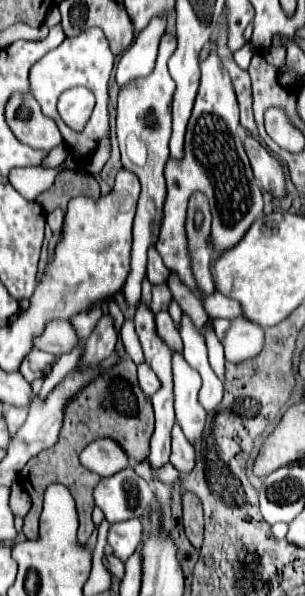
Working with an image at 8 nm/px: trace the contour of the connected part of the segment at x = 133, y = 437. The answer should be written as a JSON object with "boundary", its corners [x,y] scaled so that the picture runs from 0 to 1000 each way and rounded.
{"boundary":[[[393,602],[374,616],[341,619],[315,639],[302,639],[269,659],[256,659],[256,669],[230,673],[216,683],[216,700],[210,700],[210,716],[190,747],[138,757],[125,767],[92,773],[92,784],[79,787],[79,797],[66,797],[72,817],[98,827],[105,837],[105,854],[79,867],[79,898],[118,901],[125,898],[125,867],[138,857],[138,831],[164,810],[203,810],[216,814],[249,837],[256,847],[256,864],[262,864],[262,888],[256,888],[256,904],[262,911],[282,911],[289,901],[308,891],[302,878],[302,854],[308,854],[308,814],[315,797],[275,787],[256,773],[262,757],[334,733],[367,733],[380,737],[413,763],[433,770],[433,777],[466,777],[485,770],[492,760],[492,737],[505,727],[505,690],[492,666],[459,653],[452,646],[452,629],[446,629],[446,609],[420,602]]]}

